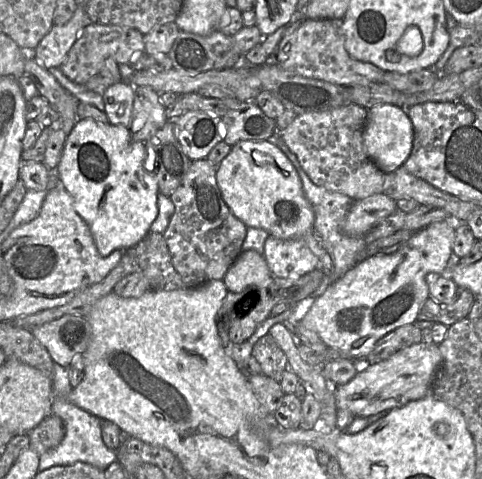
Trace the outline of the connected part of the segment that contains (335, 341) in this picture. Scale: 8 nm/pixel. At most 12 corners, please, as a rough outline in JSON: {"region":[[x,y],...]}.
{"region":[[443,220],[359,262],[301,324],[366,360],[417,321],[452,255]]}

